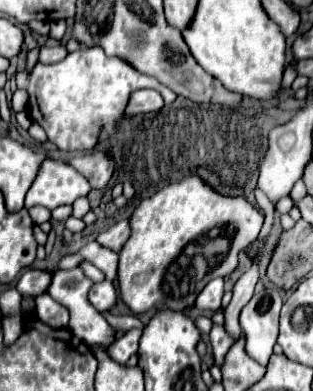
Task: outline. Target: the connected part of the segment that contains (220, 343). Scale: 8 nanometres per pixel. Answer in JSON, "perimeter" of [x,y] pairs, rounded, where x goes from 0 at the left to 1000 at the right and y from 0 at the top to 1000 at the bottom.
{"perimeter":[[[677,831],[671,847],[671,882],[684,898],[684,923],[696,939],[716,934],[716,913],[735,898],[735,887],[754,877],[754,867],[709,836],[709,831]]]}

